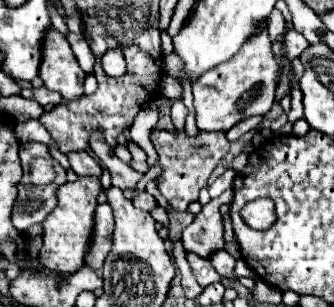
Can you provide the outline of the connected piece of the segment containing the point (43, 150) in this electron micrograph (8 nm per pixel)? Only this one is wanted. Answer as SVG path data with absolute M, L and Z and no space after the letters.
M27 142L27 144L23 144L21 146L21 162L23 162L23 168L29 168L29 162L33 160L33 158L37 158L37 156L41 156L41 158L49 158L49 160L53 160L51 156L47 156L47 146L45 144L39 144L39 142Z

